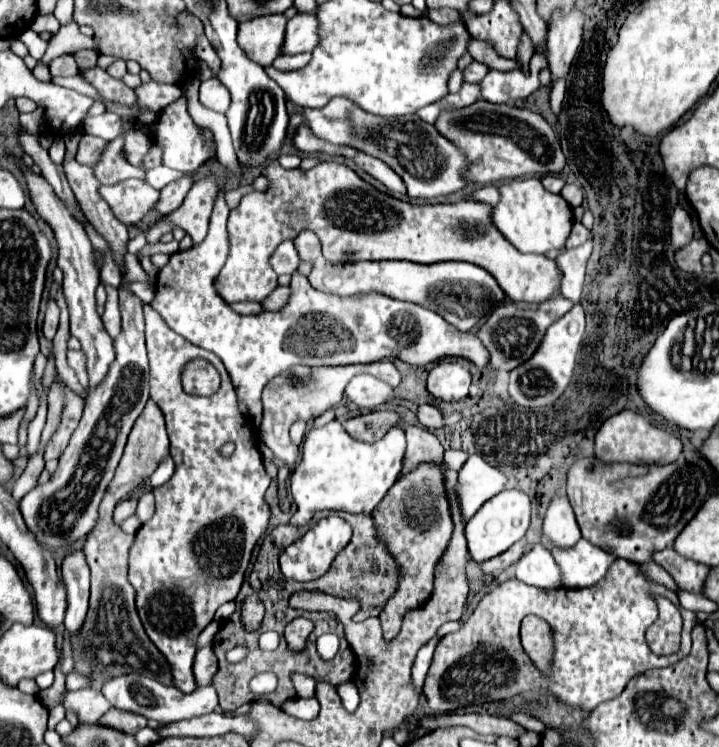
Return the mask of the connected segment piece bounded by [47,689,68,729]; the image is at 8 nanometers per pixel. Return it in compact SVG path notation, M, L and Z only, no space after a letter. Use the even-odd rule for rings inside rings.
M66 689L63 693L60 703L54 708L49 710L49 717L48 717L48 729L55 729L56 725L65 718L66 710L63 708L63 698L65 694L68 692Z

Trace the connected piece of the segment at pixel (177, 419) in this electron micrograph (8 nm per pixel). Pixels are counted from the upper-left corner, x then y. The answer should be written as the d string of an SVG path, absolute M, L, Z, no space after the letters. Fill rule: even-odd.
M143 304L143 312L145 312L145 338L147 338L147 352L149 352L149 368L151 368L151 382L149 382L151 400L161 408L165 416L175 472L167 480L167 484L159 486L153 492L157 508L155 508L153 518L145 522L135 536L135 544L129 556L129 582L137 592L137 610L139 610L139 618L145 626L147 636L171 664L175 688L181 692L193 692L197 690L197 684L193 678L193 658L195 658L197 636L213 620L215 610L239 594L239 588L245 578L245 570L251 560L251 552L257 540L265 534L269 526L271 512L269 512L269 504L265 502L265 492L271 484L271 478L267 476L263 468L263 458L257 446L253 426L239 412L237 396L235 396L231 378L223 362L213 352L187 342L183 336L167 328L165 320L149 304ZM193 358L209 360L221 374L221 388L213 396L195 398L183 392L181 368L185 362ZM225 442L237 444L237 450L233 452L233 456L221 456L221 446Z

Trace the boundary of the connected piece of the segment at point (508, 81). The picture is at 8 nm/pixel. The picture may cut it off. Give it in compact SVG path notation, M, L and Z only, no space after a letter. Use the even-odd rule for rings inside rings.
M544 53L543 55L535 54L530 60L529 76L523 76L519 70L511 70L511 72L489 70L485 80L481 82L483 98L495 104L503 104L513 100L523 100L537 90L541 86L538 72L547 68L548 64Z

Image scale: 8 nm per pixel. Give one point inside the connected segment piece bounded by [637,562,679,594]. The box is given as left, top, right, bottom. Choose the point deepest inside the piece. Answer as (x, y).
(655, 573)

